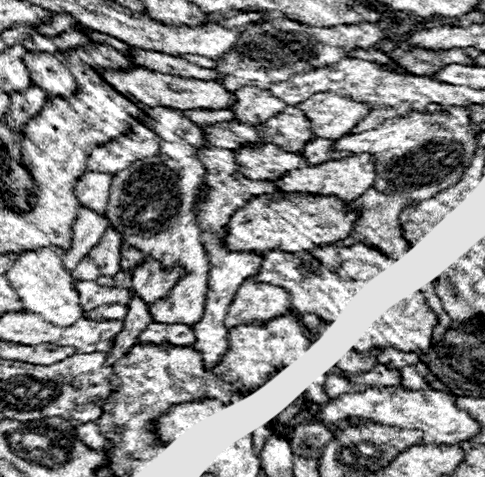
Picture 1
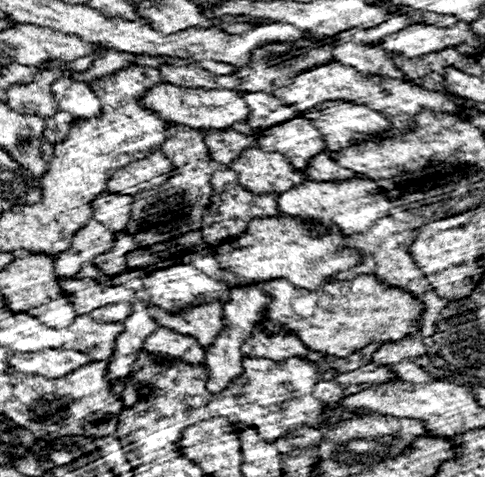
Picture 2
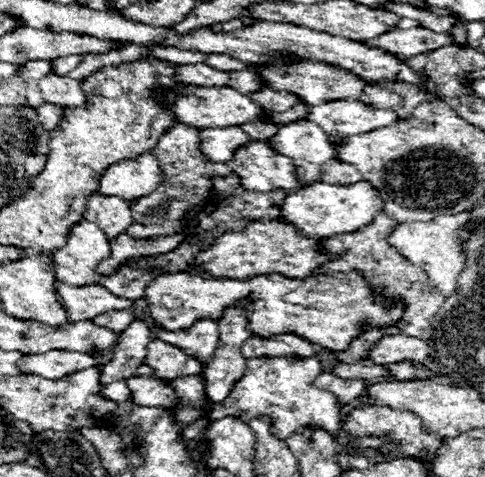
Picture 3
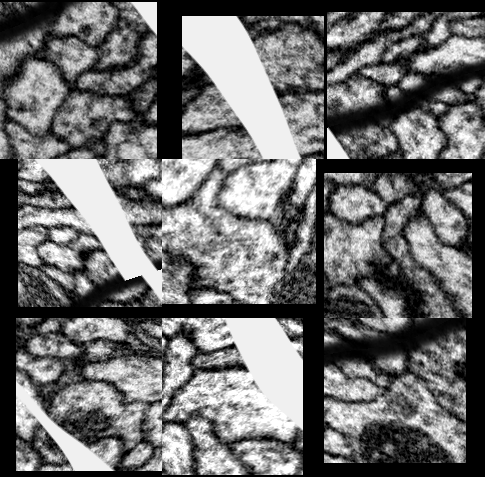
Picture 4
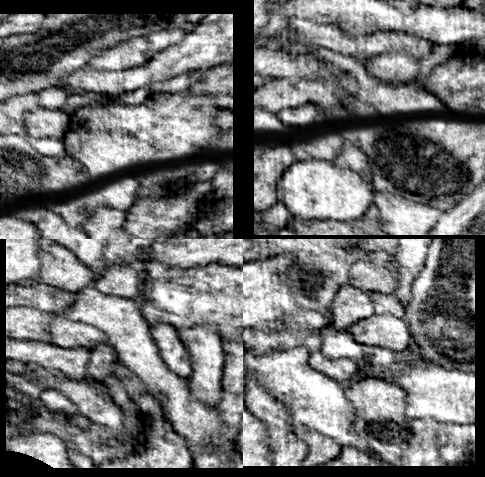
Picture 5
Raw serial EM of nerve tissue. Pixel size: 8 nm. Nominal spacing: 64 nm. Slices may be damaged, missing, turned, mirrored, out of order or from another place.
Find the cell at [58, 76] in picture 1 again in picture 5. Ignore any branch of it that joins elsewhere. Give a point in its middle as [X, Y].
[40, 122]

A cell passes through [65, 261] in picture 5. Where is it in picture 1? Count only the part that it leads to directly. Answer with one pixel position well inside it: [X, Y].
[91, 297]

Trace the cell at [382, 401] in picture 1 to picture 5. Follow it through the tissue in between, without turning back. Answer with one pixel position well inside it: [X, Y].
[453, 398]

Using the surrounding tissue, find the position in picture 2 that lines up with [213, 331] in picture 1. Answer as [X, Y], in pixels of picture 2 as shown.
[228, 348]

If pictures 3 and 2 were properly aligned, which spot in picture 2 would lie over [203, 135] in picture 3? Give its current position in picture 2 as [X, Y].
[205, 137]

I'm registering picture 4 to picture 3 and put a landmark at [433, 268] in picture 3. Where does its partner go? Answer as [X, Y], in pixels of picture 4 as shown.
[280, 222]

